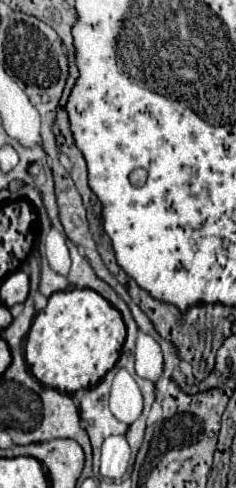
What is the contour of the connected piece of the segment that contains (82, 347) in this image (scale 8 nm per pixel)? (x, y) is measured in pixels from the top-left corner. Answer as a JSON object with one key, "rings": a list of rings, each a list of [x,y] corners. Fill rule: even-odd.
{"rings":[[[73,288],[67,292],[55,292],[49,298],[49,304],[35,316],[33,326],[27,334],[25,342],[25,358],[31,366],[33,376],[51,388],[57,388],[61,392],[73,394],[81,388],[93,388],[119,360],[121,346],[125,342],[127,330],[121,312],[111,306],[101,294],[89,288]]]}

